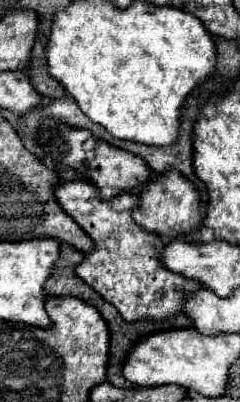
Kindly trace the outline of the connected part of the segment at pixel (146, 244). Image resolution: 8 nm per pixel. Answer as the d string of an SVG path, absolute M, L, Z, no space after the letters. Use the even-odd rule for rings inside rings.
M66 181L56 191L56 199L62 209L90 235L94 241L94 251L90 251L82 265L76 267L76 275L82 277L94 291L98 291L108 303L112 303L126 321L154 319L162 321L184 313L184 303L192 293L204 289L196 279L186 279L164 267L160 253L164 243L158 235L144 231L132 219L134 203L138 205L138 195L122 193L114 201L102 201L98 187L90 181ZM162 289L164 297L154 301L154 293Z

